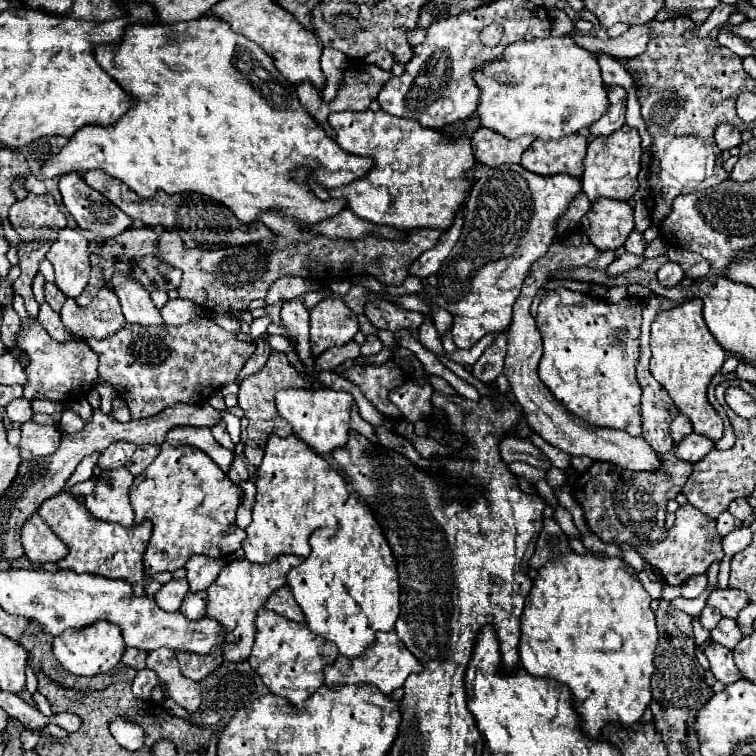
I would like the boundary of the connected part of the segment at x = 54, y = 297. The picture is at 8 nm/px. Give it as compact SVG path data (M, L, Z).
M46 283L44 291L46 291L46 303L48 303L54 311L60 311L62 305L64 305L64 301L66 301L66 295L64 295L54 283Z

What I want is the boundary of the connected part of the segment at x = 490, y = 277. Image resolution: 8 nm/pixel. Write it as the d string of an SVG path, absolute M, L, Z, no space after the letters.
M518 163L502 167L482 167L474 187L466 199L464 227L458 243L442 261L438 271L438 297L432 301L452 313L452 341L458 349L470 349L478 339L492 331L504 331L512 321L512 307L520 295L522 283L536 259L546 255L548 247L558 239L558 221L568 211L570 203L582 191L582 179L574 175L534 175Z

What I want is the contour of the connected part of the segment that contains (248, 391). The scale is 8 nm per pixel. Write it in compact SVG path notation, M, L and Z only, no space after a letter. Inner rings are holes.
M272 351L272 355L268 357L266 365L264 365L258 373L246 377L246 379L240 383L238 405L242 407L242 411L244 411L246 419L248 419L248 441L246 441L244 455L246 455L248 463L250 463L254 469L260 465L260 461L262 461L262 457L264 457L266 441L268 441L268 437L270 437L272 433L282 435L282 437L292 435L292 431L284 427L286 423L282 421L282 417L278 415L276 405L274 405L274 395L276 395L276 391L280 391L280 389L312 389L312 385L310 385L308 381L304 381L304 379L296 373L296 369L290 365L288 357L286 357L284 353L280 353L280 351Z

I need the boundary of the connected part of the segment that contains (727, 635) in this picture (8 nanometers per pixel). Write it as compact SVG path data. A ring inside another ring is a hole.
M722 619L722 623L718 623L718 627L710 633L714 641L718 641L720 645L724 645L726 649L734 649L738 645L738 641L742 639L742 631L738 629L736 621L732 619Z

